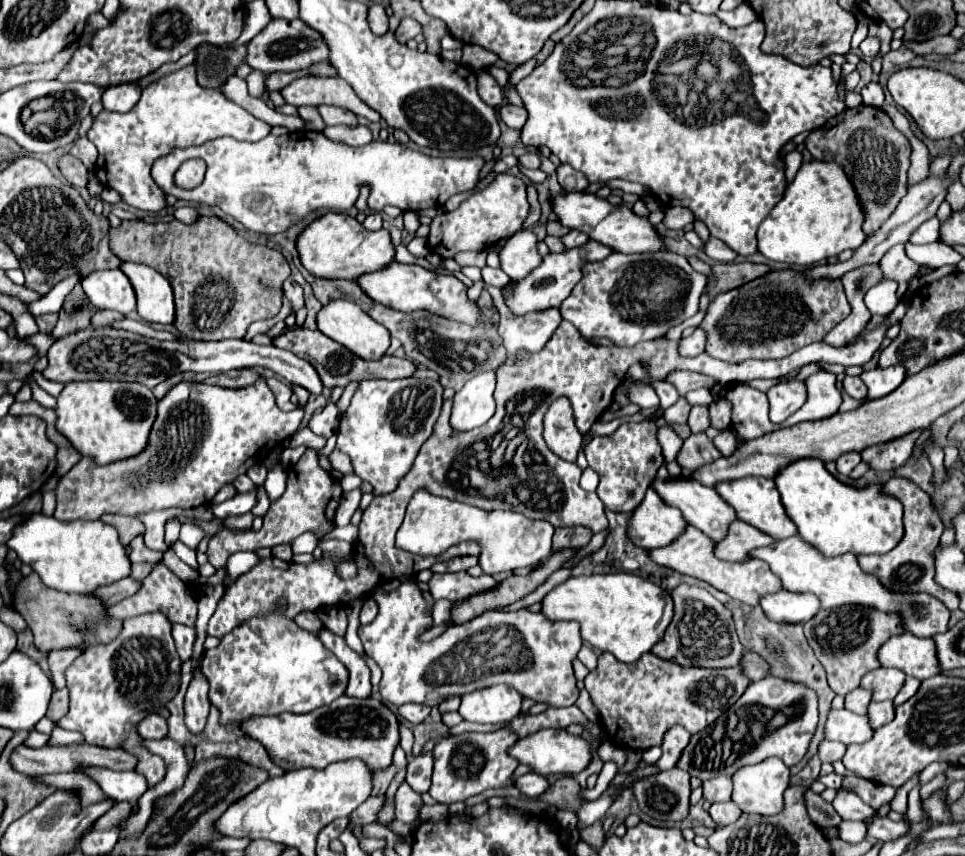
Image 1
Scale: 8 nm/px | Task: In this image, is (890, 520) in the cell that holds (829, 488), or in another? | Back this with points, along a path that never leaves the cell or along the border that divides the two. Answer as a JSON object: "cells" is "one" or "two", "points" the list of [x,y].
{"cells":"one","points":[[831,498],[861,511],[882,515]]}

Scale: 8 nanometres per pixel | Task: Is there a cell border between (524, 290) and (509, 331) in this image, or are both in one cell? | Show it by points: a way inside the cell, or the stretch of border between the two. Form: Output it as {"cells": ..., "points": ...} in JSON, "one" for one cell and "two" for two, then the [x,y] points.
{"cells":"two","points":[[503,292],[503,303],[506,303],[507,307],[518,316],[526,315],[528,312],[533,311],[546,311],[546,308],[559,307]]}

